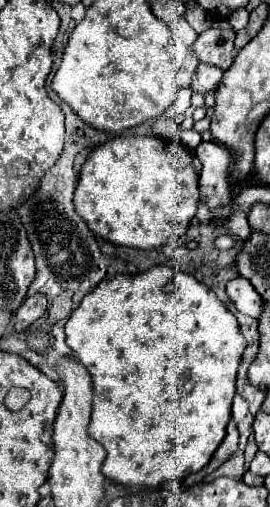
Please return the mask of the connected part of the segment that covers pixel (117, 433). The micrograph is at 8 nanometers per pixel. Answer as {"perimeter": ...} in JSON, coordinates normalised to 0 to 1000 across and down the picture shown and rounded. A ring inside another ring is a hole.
{"perimeter":[[[574,523],[515,542],[426,542],[404,554],[374,554],[330,582],[307,586],[300,602],[263,617],[263,625],[241,637],[241,673],[270,688],[278,704],[300,712],[300,720],[330,732],[344,751],[344,791],[337,834],[330,834],[330,858],[367,870],[389,890],[389,913],[381,913],[381,937],[411,949],[456,953],[456,957],[530,957],[567,961],[619,949],[685,945],[707,933],[744,929],[759,913],[774,913],[789,890],[811,882],[811,874],[833,862],[841,834],[856,826],[856,791],[870,779],[870,751],[878,751],[878,728],[907,692],[907,665],[885,653],[885,637],[856,613],[804,590],[804,582],[752,558],[737,558],[722,546],[693,538],[663,538],[619,523]]]}

